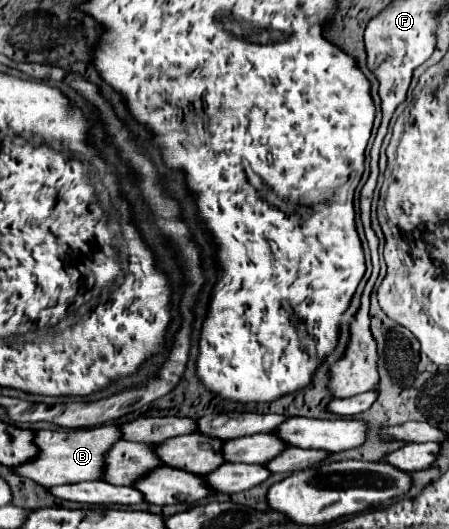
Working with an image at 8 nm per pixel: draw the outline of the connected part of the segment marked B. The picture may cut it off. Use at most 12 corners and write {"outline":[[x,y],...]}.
{"outline":[[120,425],[38,431],[16,473],[44,487],[104,477]]}

